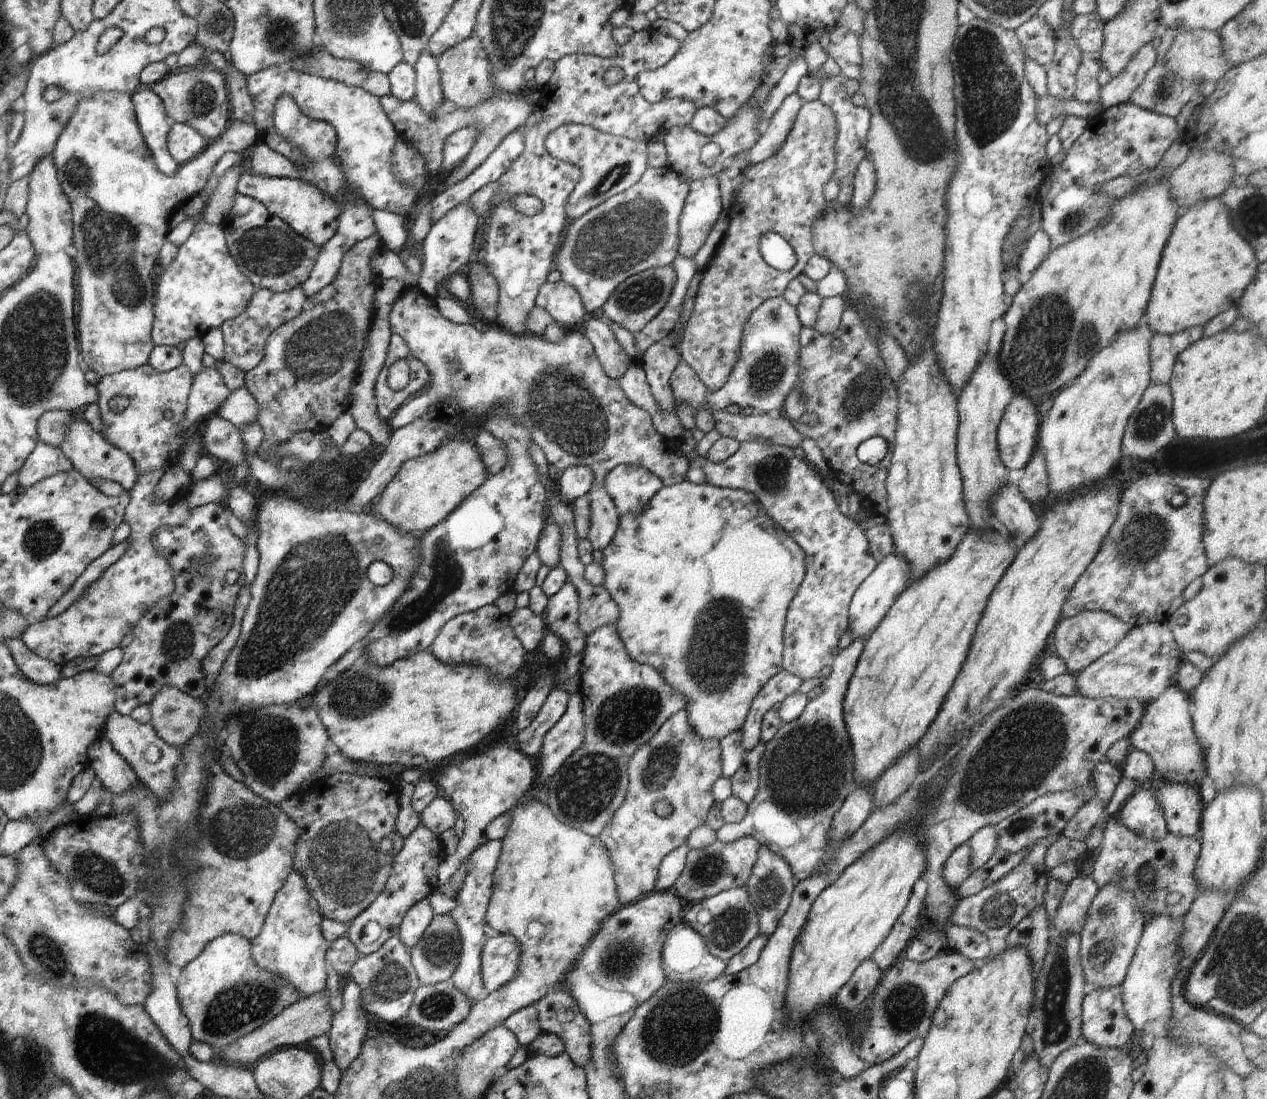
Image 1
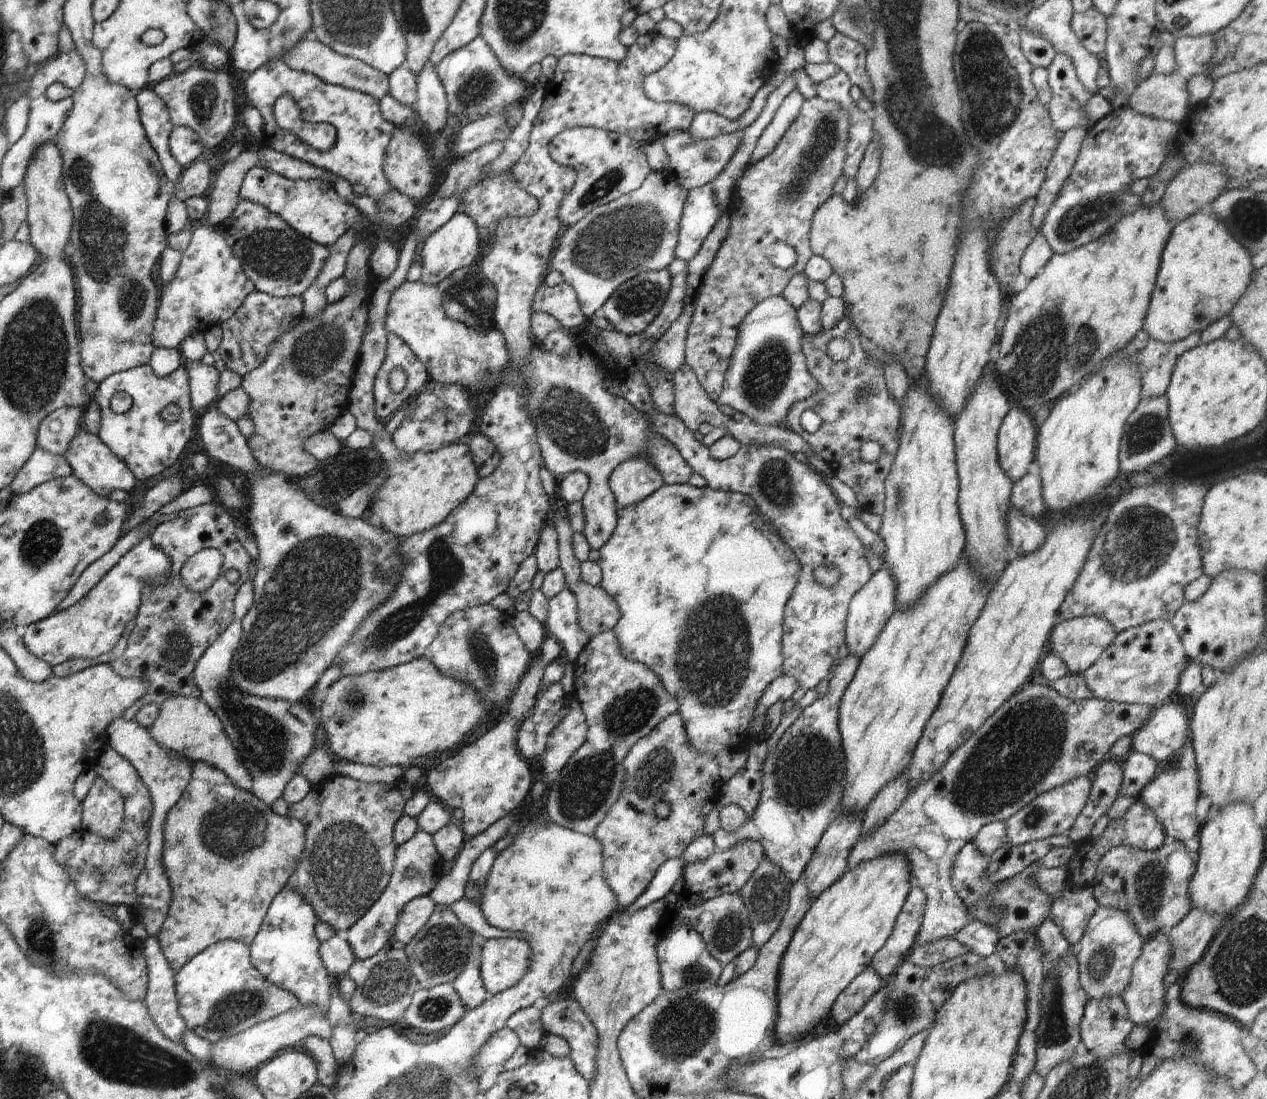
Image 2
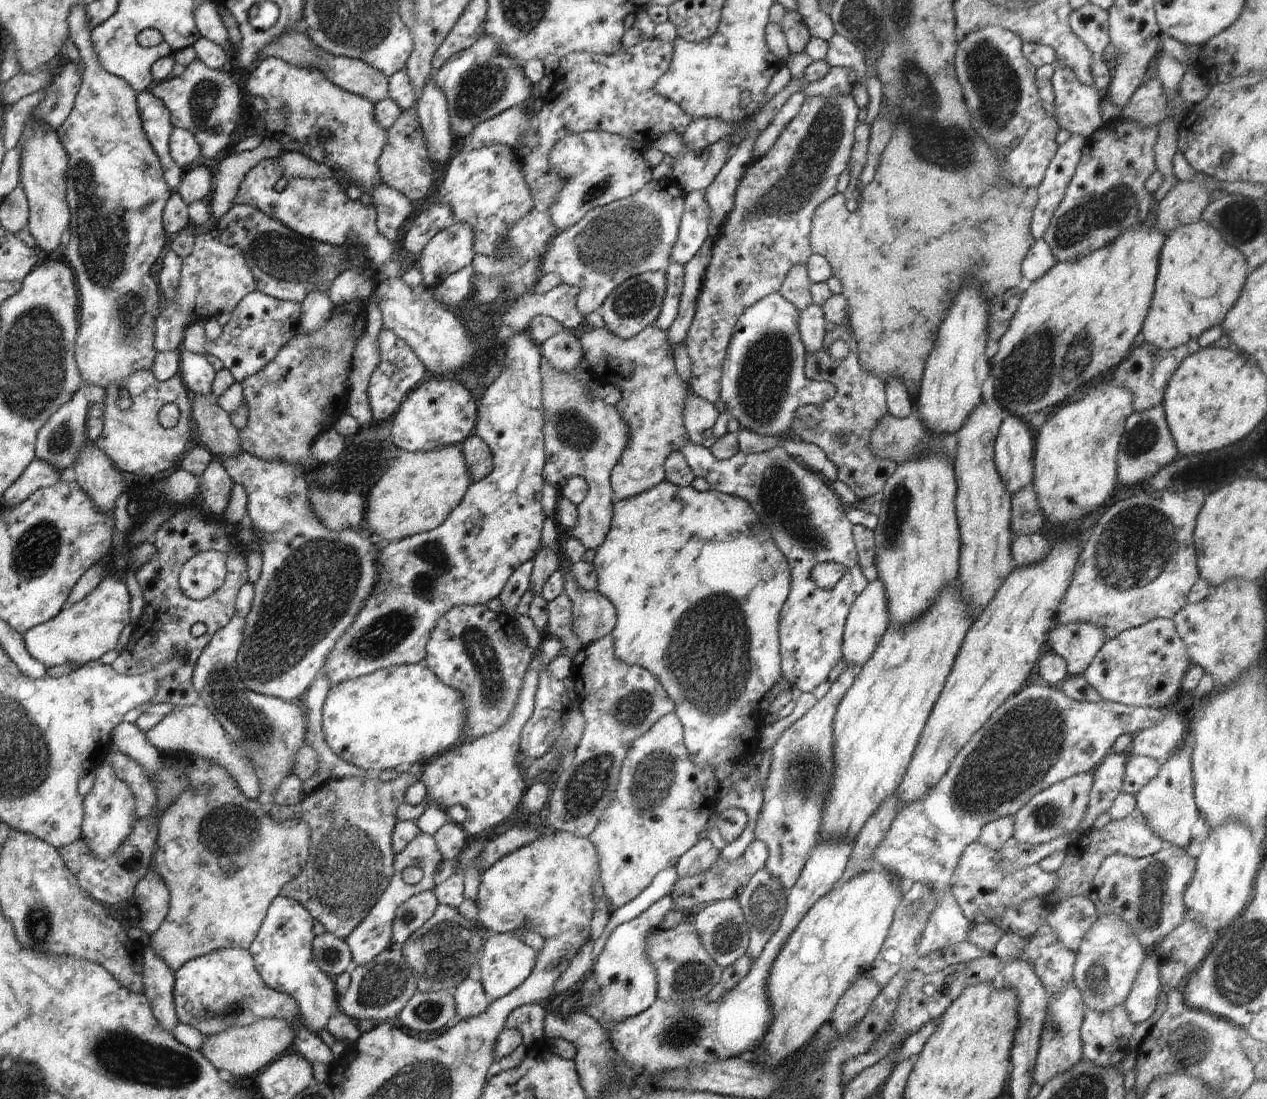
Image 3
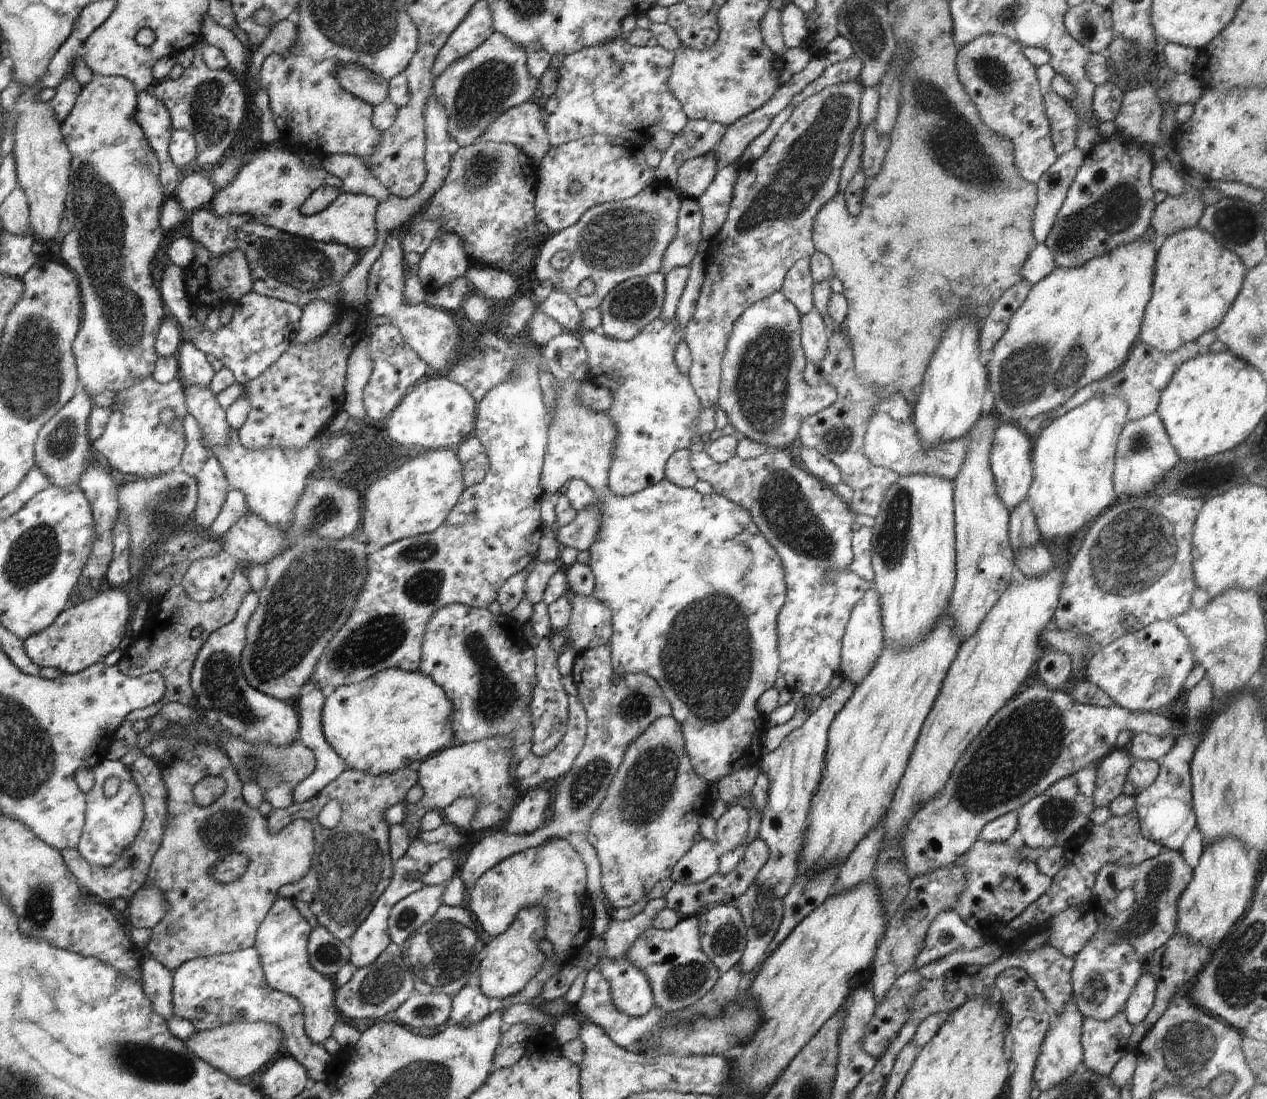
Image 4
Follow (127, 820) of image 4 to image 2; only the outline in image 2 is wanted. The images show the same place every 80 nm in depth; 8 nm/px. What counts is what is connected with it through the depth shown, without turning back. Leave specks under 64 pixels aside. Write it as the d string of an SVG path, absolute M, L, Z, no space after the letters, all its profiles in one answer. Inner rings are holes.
M97 776L82 804L82 830L95 834L102 841L117 840L123 828L125 796Z

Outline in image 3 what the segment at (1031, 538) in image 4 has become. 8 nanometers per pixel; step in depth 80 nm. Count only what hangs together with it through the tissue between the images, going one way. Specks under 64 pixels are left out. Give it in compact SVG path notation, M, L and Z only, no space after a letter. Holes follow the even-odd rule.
M1032 484L1011 495L1010 529L1013 534L1041 532L1044 519Z

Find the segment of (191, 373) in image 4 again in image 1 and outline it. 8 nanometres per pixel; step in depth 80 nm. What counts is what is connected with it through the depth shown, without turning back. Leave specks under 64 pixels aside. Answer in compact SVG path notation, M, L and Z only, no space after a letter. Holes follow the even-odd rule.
M204 367L192 377L192 386L187 400L185 419L180 424L181 435L198 422L200 417L206 418L216 414L220 405L232 391L224 384L218 369Z

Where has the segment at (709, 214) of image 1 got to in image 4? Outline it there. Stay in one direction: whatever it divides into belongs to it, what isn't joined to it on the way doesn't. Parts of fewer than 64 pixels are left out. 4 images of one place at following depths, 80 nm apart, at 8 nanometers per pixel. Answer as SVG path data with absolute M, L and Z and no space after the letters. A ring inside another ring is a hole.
M683 197L677 220L677 235L668 245L662 259L663 275L672 269L688 267L695 259L700 242L702 213L699 201Z

